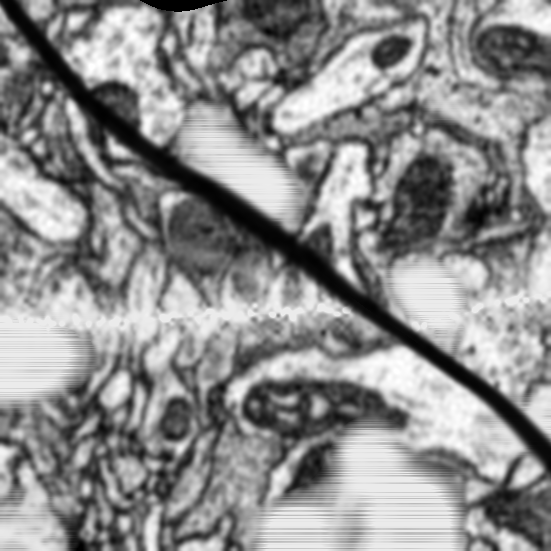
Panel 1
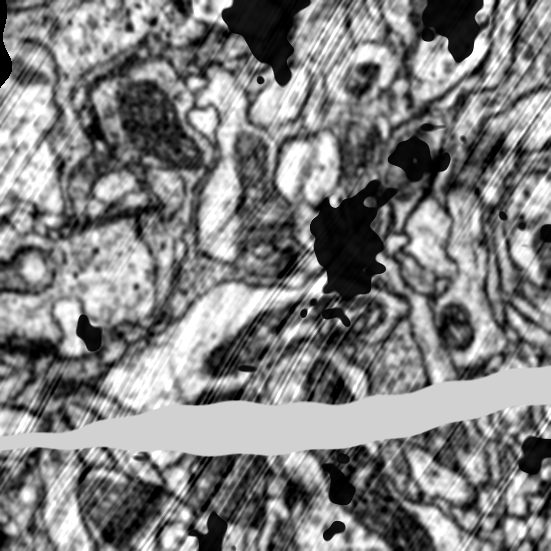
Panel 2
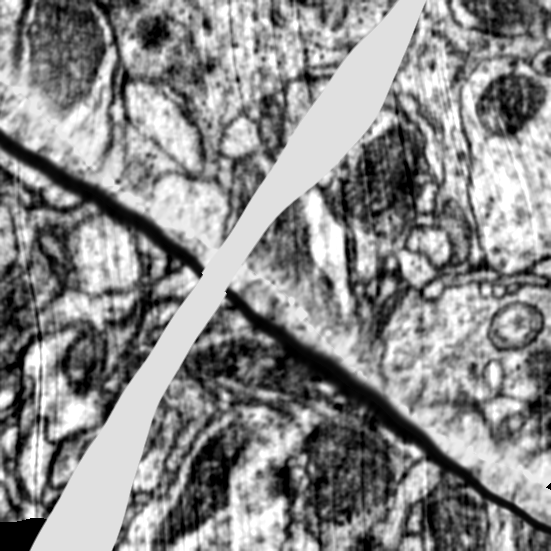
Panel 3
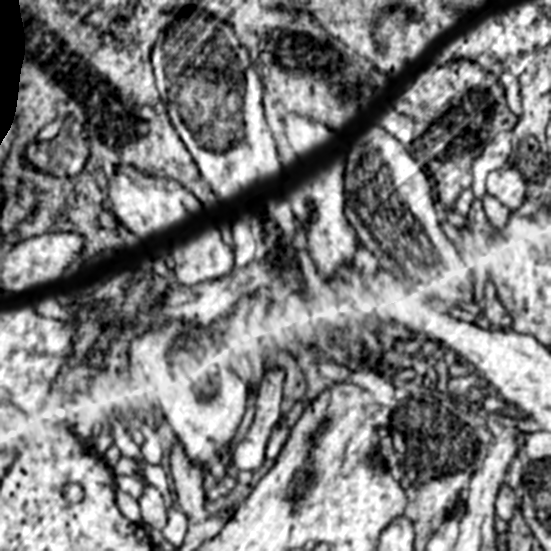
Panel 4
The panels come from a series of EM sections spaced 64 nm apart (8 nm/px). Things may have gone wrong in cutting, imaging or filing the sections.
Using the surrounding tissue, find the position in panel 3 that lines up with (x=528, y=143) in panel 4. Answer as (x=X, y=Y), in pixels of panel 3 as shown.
(x=450, y=201)

